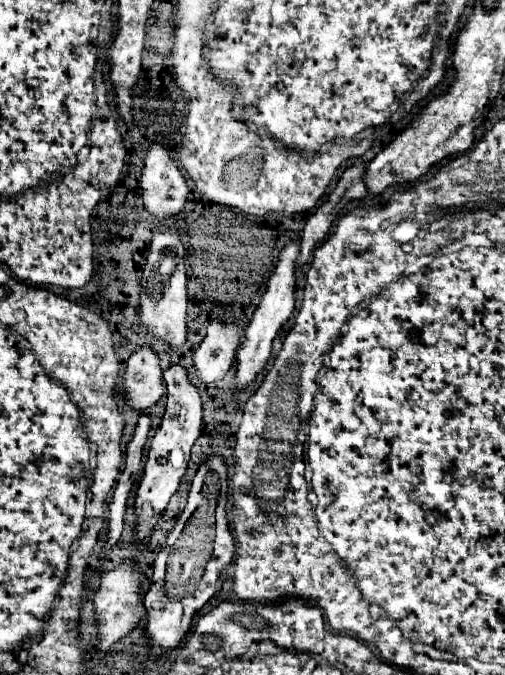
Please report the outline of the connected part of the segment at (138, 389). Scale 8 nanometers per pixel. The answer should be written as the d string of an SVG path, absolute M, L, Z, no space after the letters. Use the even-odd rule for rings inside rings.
M137 346L127 360L125 372L125 396L129 406L147 412L149 406L157 404L165 394L159 354L151 346Z

